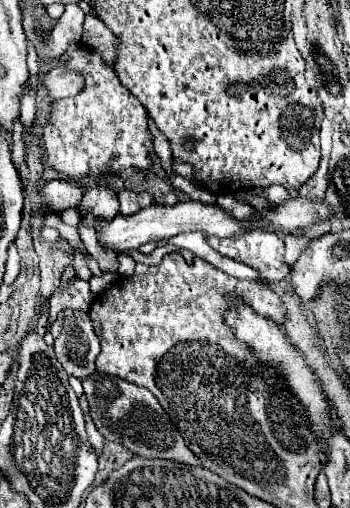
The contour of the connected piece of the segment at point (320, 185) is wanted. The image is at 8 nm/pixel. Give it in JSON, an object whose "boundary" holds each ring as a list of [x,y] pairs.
{"boundary":[[[322,158],[318,170],[316,170],[316,172],[312,174],[312,178],[299,189],[299,196],[324,198],[324,192],[326,192],[326,172],[328,172],[328,160]]]}

